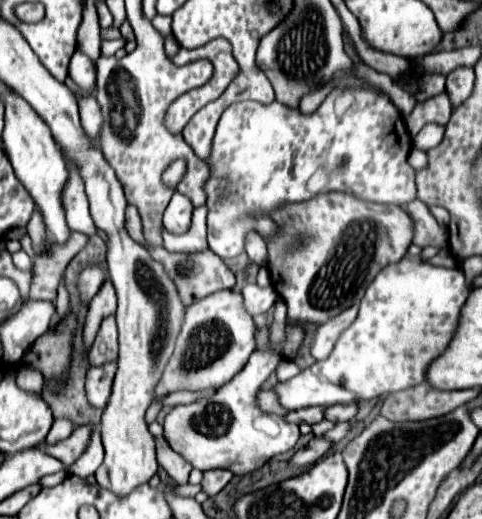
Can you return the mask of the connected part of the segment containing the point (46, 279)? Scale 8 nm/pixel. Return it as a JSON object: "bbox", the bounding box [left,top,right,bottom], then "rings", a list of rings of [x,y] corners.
{"bbox":[28,232,88,302],"rings":[[[72,232],[70,244],[66,244],[66,248],[52,246],[48,254],[36,256],[28,300],[54,302],[60,276],[64,274],[68,262],[86,246],[86,242],[88,242],[88,236],[82,236],[80,232]]]}

